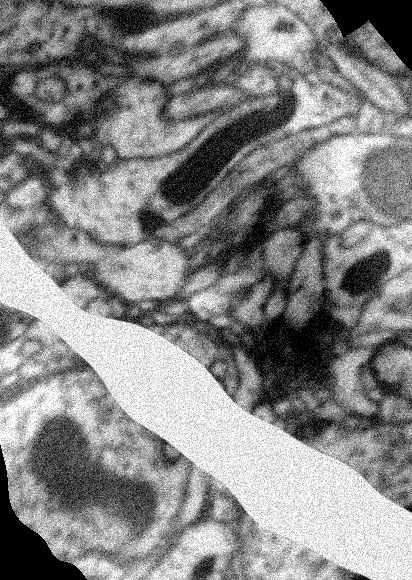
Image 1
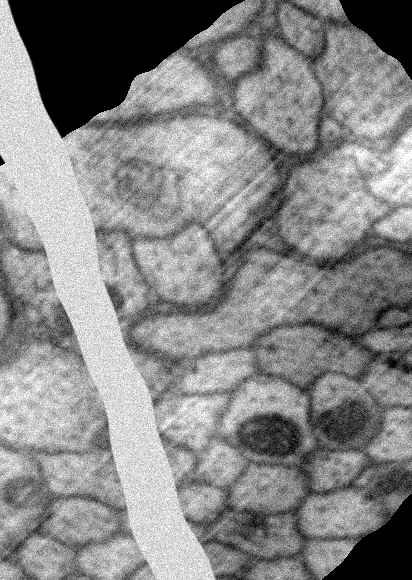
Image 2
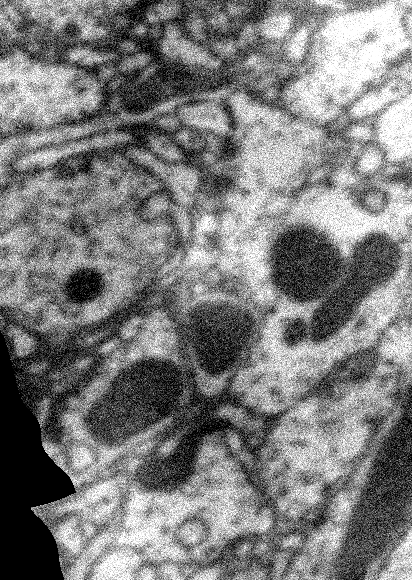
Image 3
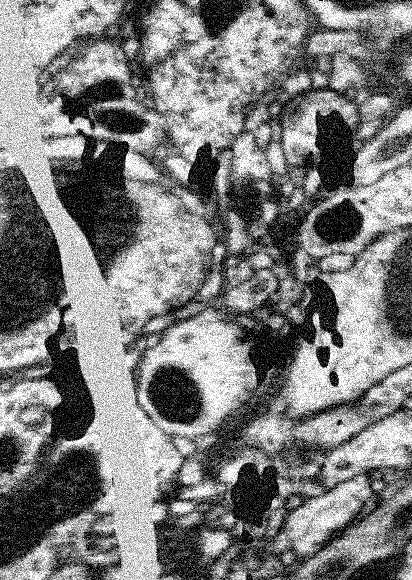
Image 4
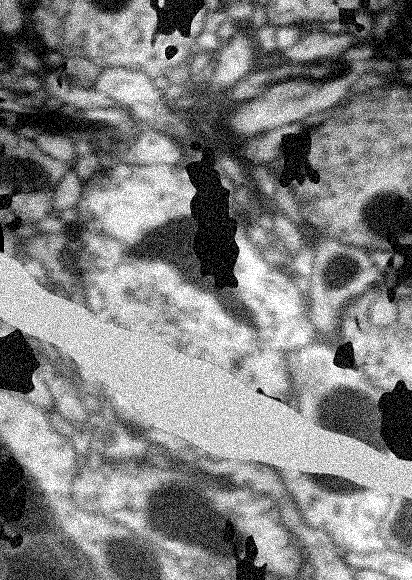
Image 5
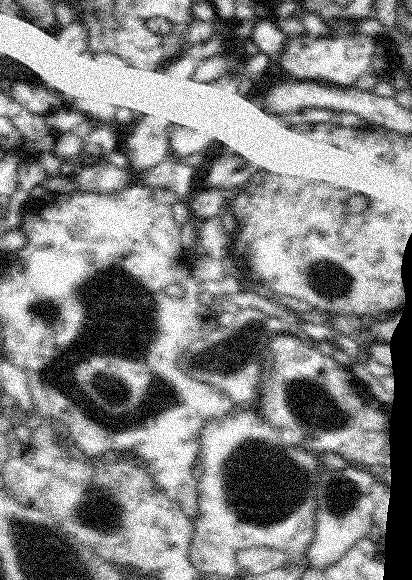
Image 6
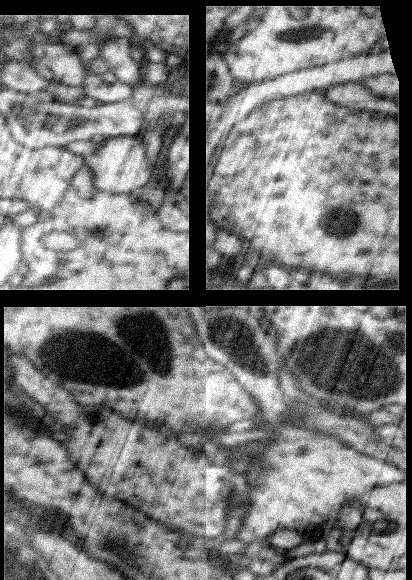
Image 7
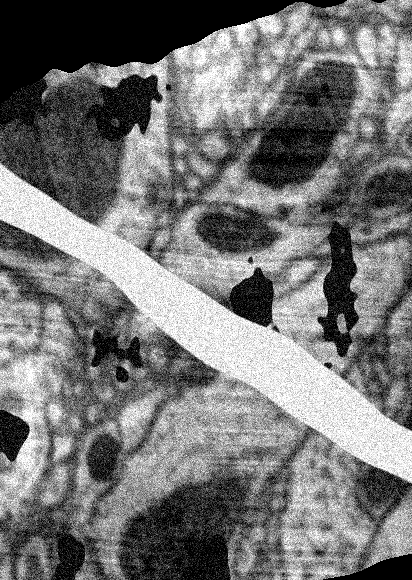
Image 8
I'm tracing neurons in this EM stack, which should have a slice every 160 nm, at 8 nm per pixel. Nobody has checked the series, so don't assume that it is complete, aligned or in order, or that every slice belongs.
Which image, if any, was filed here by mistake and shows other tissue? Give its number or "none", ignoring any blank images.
2

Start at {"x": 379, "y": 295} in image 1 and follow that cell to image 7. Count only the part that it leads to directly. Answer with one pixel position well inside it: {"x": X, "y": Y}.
{"x": 33, "y": 122}

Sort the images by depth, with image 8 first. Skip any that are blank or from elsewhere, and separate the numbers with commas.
8, 4, 1, 7, 3, 6, 5

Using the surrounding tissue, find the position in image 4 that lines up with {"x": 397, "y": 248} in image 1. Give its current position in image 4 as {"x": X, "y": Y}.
{"x": 381, "y": 220}

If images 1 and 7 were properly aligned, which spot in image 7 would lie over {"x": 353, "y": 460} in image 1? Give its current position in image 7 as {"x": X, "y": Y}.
{"x": 168, "y": 27}

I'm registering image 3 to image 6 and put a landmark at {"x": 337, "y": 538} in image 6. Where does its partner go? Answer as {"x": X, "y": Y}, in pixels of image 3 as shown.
{"x": 121, "y": 539}

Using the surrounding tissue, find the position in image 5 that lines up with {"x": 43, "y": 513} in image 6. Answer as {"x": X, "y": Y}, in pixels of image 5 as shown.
{"x": 120, "y": 524}

